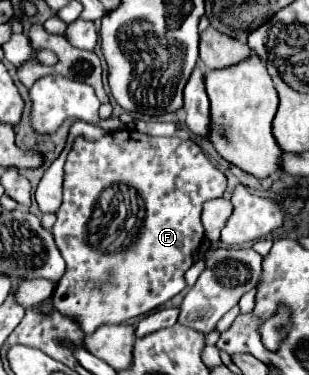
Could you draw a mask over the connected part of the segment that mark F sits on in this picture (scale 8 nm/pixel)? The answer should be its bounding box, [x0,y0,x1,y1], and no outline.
[52,129,226,333]

